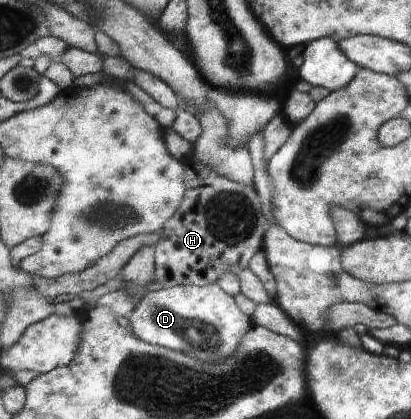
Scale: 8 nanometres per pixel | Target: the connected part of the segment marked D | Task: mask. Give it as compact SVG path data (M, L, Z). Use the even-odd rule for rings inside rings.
M216 283L172 286L148 292L135 302L135 308L126 318L131 332L141 340L184 352L204 363L221 362L235 354L243 335L250 329L250 319Z

